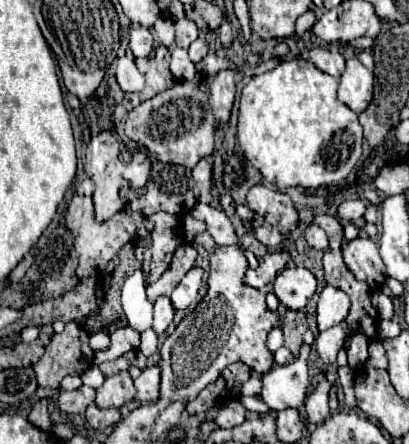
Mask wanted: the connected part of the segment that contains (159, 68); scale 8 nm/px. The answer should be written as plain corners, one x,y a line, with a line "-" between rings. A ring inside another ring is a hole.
158,46
150,58
138,60
138,68
146,76
146,88
136,94
124,94
122,104
126,110
136,108
144,100
150,100
152,96
156,96
176,84
174,76
168,70
168,62
170,62
170,52
166,46

